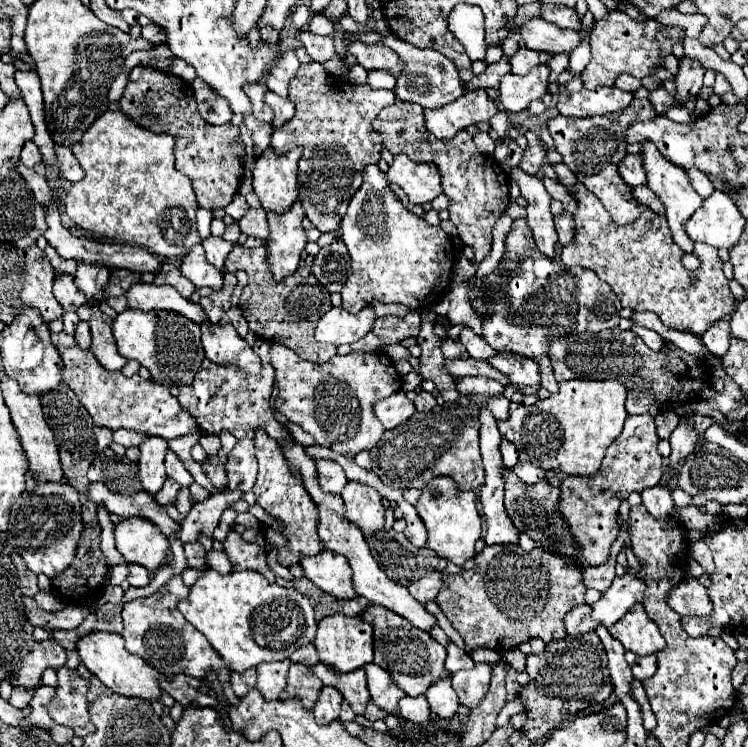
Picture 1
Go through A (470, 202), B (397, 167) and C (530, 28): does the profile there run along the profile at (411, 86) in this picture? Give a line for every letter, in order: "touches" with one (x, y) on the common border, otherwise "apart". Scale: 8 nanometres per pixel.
A: touches (410, 102)
B: apart
C: apart

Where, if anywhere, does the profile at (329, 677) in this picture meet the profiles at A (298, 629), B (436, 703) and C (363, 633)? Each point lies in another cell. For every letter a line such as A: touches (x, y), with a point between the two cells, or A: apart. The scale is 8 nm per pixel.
A: apart
B: apart
C: touches (339, 670)

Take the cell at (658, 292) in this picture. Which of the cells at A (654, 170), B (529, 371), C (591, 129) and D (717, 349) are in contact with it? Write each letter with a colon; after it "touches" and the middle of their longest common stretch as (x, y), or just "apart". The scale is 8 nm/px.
A: touches (672, 236)
B: apart
C: touches (605, 207)
D: touches (713, 323)

